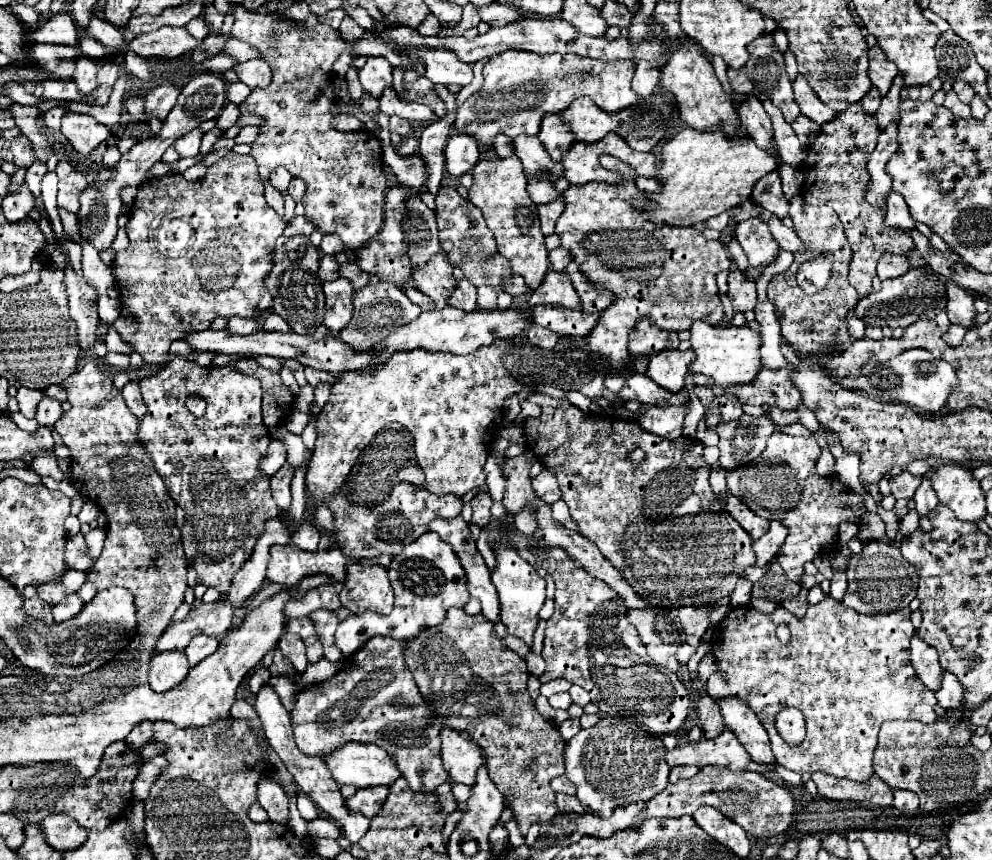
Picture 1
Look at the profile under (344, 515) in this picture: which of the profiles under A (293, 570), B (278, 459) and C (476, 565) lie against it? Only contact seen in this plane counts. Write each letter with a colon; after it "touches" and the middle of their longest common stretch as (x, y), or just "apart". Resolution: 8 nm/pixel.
A: touches (341, 549)
B: apart
C: touches (440, 517)

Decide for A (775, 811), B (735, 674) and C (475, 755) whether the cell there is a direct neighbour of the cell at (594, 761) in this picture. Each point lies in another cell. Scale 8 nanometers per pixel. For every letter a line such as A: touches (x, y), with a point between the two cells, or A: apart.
A: touches (658, 793)
B: apart
C: apart

